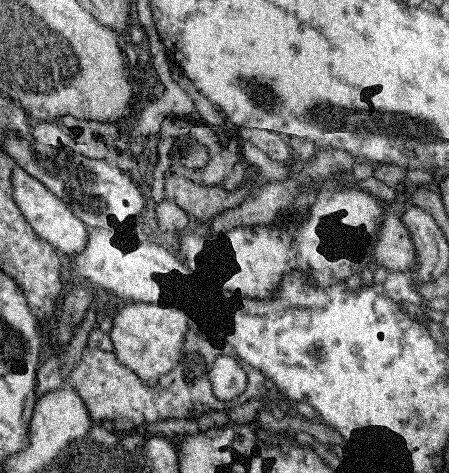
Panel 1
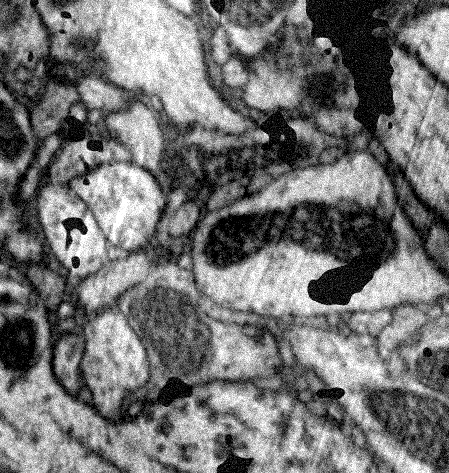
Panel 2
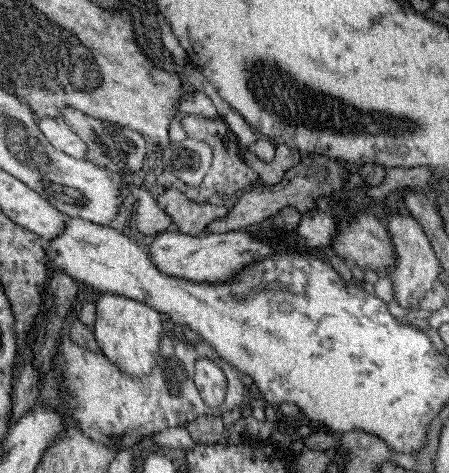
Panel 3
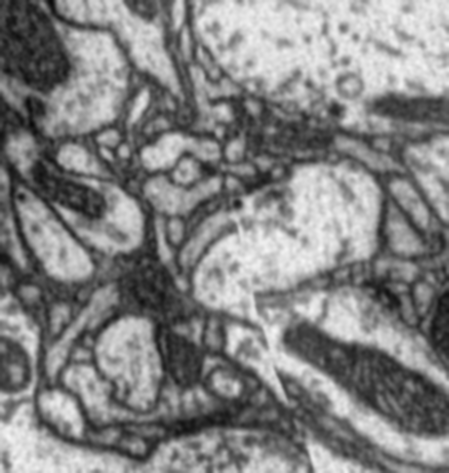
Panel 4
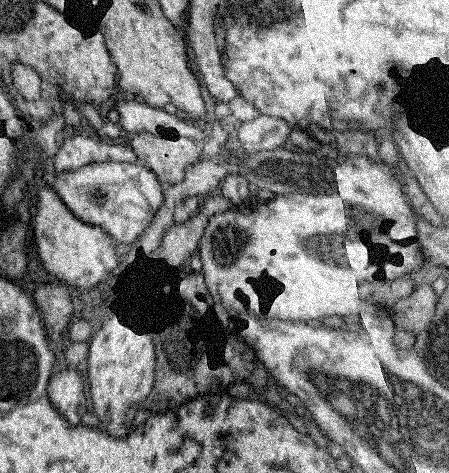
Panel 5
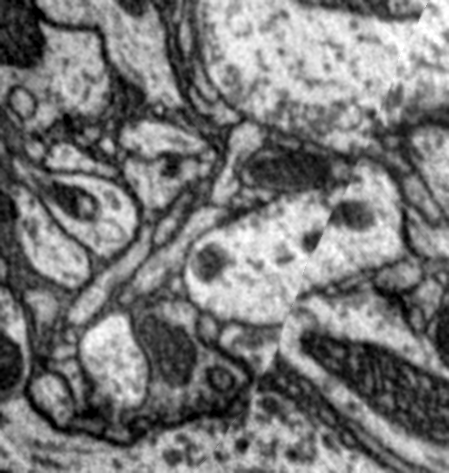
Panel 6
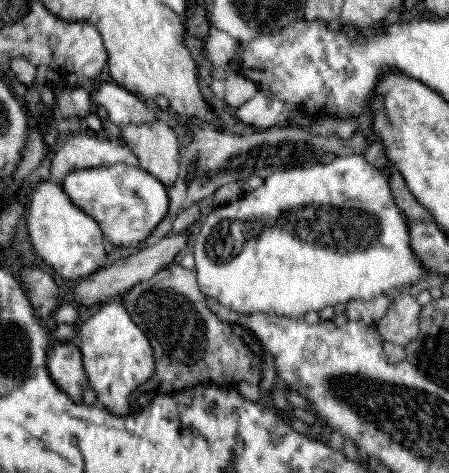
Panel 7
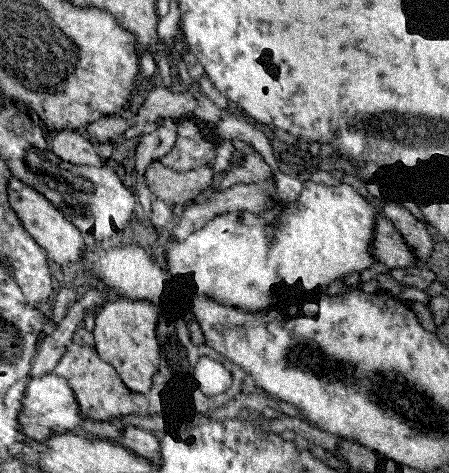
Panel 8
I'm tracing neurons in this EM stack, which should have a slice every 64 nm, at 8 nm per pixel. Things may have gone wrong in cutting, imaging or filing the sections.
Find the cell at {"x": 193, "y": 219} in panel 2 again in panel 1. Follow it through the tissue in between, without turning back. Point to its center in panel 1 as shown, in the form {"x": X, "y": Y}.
{"x": 171, "y": 217}

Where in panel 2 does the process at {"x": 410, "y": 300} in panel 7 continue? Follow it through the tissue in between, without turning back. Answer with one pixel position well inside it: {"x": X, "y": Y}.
{"x": 407, "y": 319}

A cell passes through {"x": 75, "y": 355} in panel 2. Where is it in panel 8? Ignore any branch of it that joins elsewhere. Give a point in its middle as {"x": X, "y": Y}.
{"x": 50, "y": 404}

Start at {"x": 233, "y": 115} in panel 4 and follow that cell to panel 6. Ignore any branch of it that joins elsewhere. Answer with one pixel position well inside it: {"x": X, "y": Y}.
{"x": 149, "y": 138}

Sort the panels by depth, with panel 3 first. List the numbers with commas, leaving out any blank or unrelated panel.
3, 1, 8, 4, 6, 5, 7, 2

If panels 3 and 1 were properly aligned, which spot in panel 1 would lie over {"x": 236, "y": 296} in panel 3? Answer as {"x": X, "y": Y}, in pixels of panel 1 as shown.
{"x": 259, "y": 305}

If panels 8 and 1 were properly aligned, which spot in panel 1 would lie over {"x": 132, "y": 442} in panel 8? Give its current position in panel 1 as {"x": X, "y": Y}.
{"x": 143, "y": 440}

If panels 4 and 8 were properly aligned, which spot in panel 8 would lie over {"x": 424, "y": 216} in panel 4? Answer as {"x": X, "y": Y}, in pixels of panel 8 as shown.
{"x": 424, "y": 232}

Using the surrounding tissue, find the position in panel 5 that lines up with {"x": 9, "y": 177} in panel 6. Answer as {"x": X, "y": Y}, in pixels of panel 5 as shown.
{"x": 19, "y": 174}

